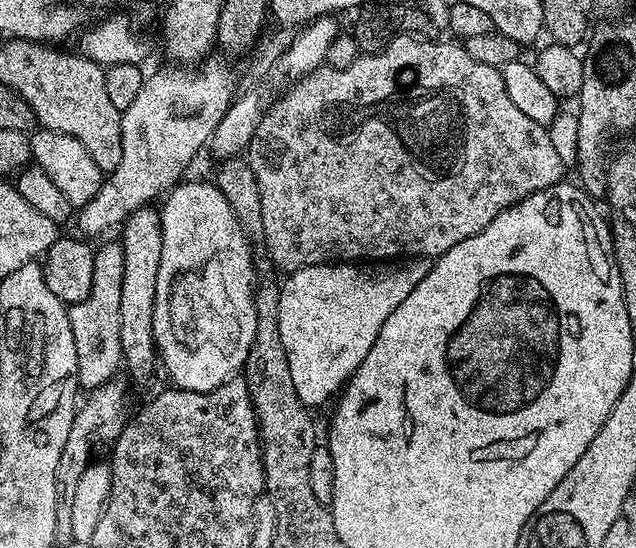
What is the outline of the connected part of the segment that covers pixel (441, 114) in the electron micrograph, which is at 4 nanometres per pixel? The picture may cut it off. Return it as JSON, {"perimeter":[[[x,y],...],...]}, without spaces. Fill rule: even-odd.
{"perimeter":[[[401,34],[393,38],[391,42],[386,43],[380,50],[361,53],[360,57],[354,60],[354,64],[350,64],[350,68],[345,70],[339,70],[327,64],[319,66],[314,72],[303,74],[301,78],[295,79],[291,83],[292,87],[273,106],[271,103],[265,109],[264,115],[260,118],[258,128],[254,128],[254,134],[248,142],[246,161],[249,168],[254,172],[254,180],[258,180],[258,196],[262,198],[262,228],[264,229],[262,246],[263,249],[268,249],[266,251],[267,257],[277,271],[284,270],[283,273],[289,275],[293,274],[295,270],[301,270],[307,266],[320,266],[323,262],[359,263],[361,260],[396,260],[401,256],[419,256],[435,260],[450,248],[454,248],[454,244],[462,244],[462,240],[470,240],[470,236],[482,232],[482,228],[486,228],[486,224],[490,224],[490,220],[494,220],[494,216],[506,212],[506,208],[517,206],[523,198],[528,198],[534,192],[557,186],[559,182],[565,181],[566,174],[564,174],[564,170],[566,170],[566,163],[562,160],[562,156],[558,156],[558,152],[554,152],[554,144],[550,141],[548,127],[530,120],[530,116],[525,116],[510,101],[510,96],[506,93],[506,86],[502,84],[502,76],[499,69],[490,64],[481,64],[479,60],[474,60],[474,56],[470,56],[470,52],[466,52],[466,48],[459,41],[427,42],[424,38],[427,37]]]}

